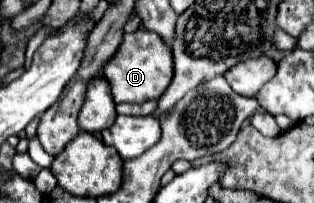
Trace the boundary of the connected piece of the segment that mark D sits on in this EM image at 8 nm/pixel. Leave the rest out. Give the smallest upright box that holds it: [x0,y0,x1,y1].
[103,29,173,103]

